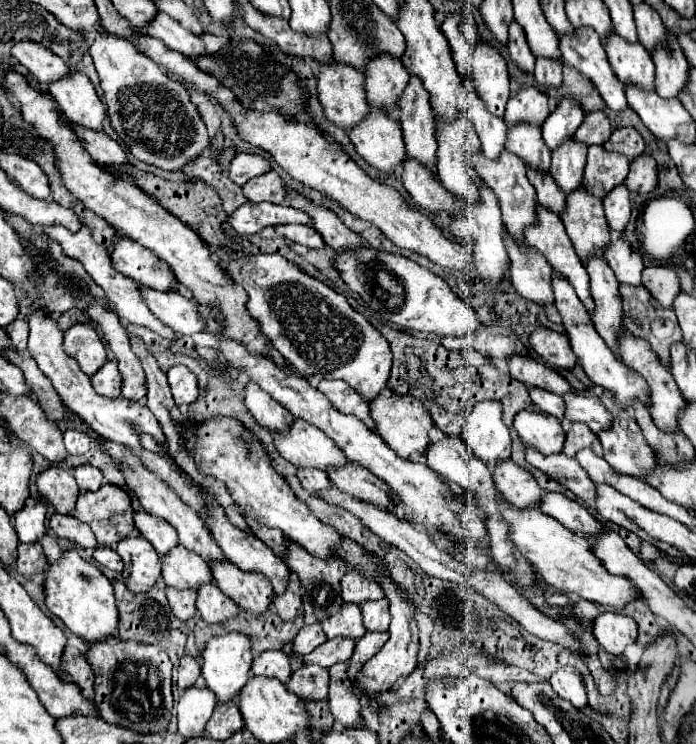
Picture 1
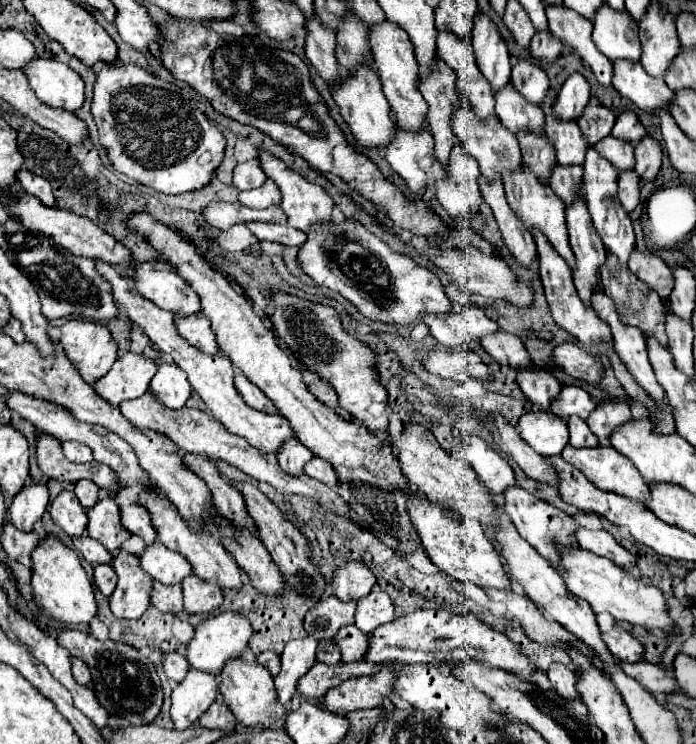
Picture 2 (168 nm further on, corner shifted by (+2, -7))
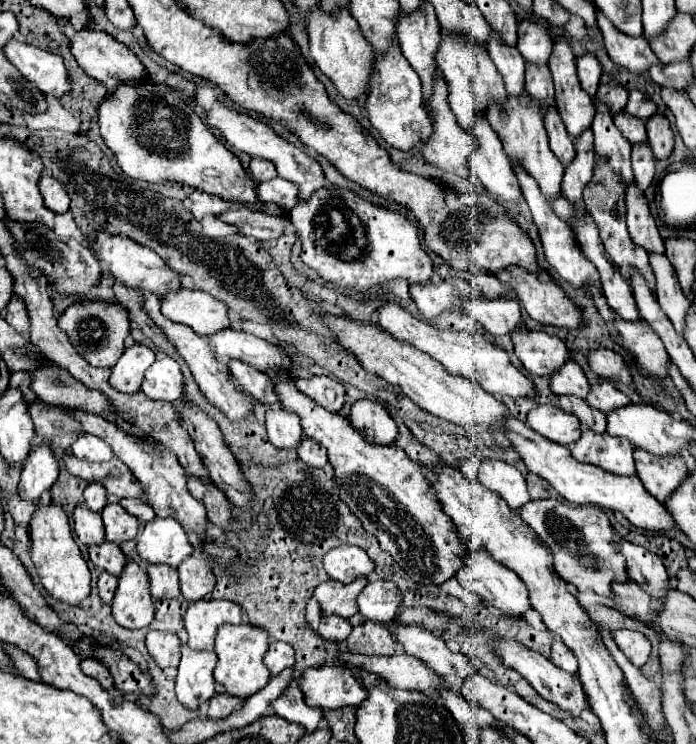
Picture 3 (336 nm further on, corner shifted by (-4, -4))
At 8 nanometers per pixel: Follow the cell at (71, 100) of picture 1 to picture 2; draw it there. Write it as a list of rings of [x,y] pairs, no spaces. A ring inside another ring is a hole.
[[[38,58],[28,68],[24,68],[30,88],[36,96],[62,110],[80,110],[84,104],[84,80],[68,66],[56,60]]]

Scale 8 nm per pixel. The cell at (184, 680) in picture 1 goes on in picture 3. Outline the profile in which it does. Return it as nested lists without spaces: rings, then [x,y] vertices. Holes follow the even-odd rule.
[[[150,631],[146,635],[146,649],[150,653],[150,657],[162,667],[178,667],[178,645],[180,639],[174,633],[166,633],[166,631]]]

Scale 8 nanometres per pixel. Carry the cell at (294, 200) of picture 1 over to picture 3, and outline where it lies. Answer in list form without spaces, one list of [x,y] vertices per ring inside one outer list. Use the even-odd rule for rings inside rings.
[[[216,101],[210,109],[206,109],[206,121],[208,121],[210,127],[216,127],[234,149],[244,151],[250,157],[270,159],[276,165],[278,175],[282,179],[288,179],[288,181],[294,181],[294,183],[300,185],[300,199],[306,199],[310,193],[314,193],[314,189],[324,187],[324,173],[322,173],[318,161],[312,159],[310,155],[306,155],[296,145],[278,137],[270,125],[258,121],[256,117],[250,117],[246,113],[236,113],[234,109],[226,107],[222,101]]]

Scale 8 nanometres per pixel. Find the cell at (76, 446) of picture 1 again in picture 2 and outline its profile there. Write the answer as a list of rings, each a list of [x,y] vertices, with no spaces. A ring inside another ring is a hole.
[[[62,442],[62,452],[70,462],[90,462],[92,450],[80,442]]]

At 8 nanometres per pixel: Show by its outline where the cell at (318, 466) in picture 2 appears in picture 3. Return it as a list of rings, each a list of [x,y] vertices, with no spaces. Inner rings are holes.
[[[302,437],[302,441],[298,443],[298,457],[306,463],[306,465],[314,465],[314,467],[324,467],[328,463],[328,455],[326,455],[326,449],[316,443],[314,439],[310,437]]]

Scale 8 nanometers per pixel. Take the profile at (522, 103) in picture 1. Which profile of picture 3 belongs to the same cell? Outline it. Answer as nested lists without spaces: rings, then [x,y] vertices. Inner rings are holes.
[[[522,19],[518,25],[518,51],[526,61],[548,63],[552,53],[552,37],[550,29],[534,19]]]

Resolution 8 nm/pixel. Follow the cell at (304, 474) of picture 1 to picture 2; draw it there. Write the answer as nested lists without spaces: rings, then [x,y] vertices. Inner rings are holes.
[[[290,440],[288,444],[284,444],[280,456],[278,456],[278,464],[286,474],[292,476],[302,476],[304,474],[304,466],[314,458],[314,452],[308,450],[304,444],[300,444],[298,440]]]

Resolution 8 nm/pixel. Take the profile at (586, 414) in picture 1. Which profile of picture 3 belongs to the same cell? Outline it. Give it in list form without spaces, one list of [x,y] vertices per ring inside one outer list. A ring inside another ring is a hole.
[[[568,359],[558,371],[552,373],[550,389],[556,395],[576,395],[576,397],[586,399],[590,385],[588,385],[588,379],[586,379],[582,367],[576,361]]]

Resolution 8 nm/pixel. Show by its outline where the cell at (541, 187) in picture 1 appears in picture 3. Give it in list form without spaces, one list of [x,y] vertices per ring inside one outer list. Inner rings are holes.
[[[526,61],[526,89],[532,97],[538,99],[542,111],[546,111],[554,103],[552,75],[546,65],[534,65]]]

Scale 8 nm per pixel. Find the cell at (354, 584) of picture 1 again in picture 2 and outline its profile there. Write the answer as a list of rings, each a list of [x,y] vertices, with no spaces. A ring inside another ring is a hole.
[[[350,562],[344,564],[338,572],[334,572],[330,586],[334,596],[338,596],[344,602],[350,602],[368,596],[368,592],[372,592],[372,588],[376,586],[376,578],[368,570],[368,566]]]

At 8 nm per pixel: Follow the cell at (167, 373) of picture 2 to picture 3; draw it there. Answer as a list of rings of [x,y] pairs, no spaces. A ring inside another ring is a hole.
[[[158,357],[146,371],[142,381],[142,393],[158,401],[176,401],[184,395],[184,377],[180,365],[170,357]]]

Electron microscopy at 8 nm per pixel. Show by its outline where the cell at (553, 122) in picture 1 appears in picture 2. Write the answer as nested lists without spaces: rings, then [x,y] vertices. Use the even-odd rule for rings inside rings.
[[[572,74],[560,88],[558,98],[552,106],[552,114],[558,120],[576,120],[582,116],[586,104],[590,100],[590,86],[582,74]]]

